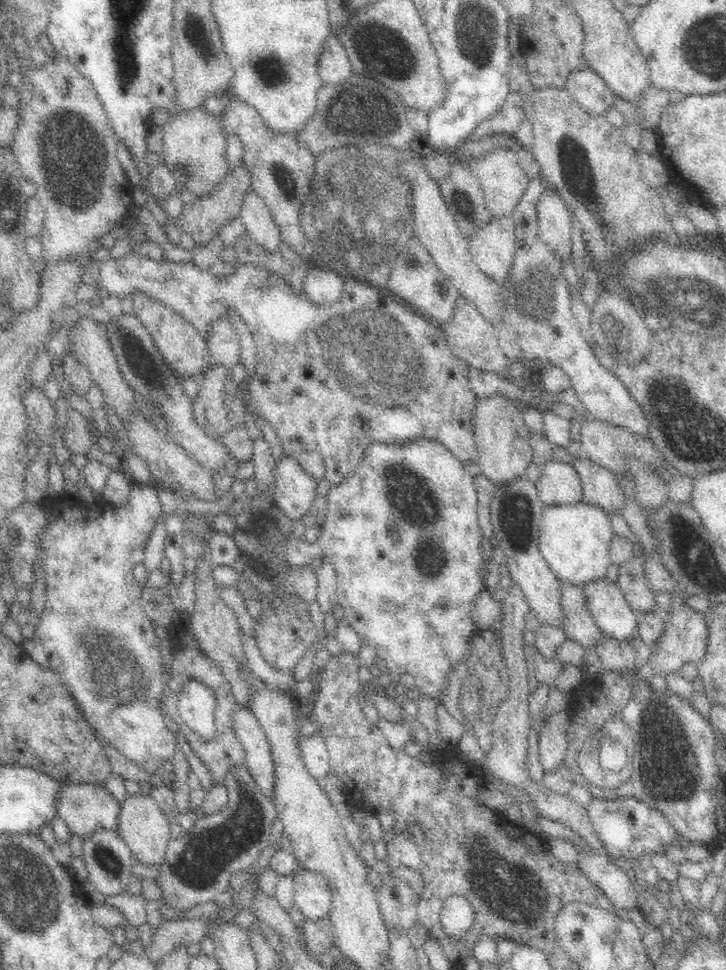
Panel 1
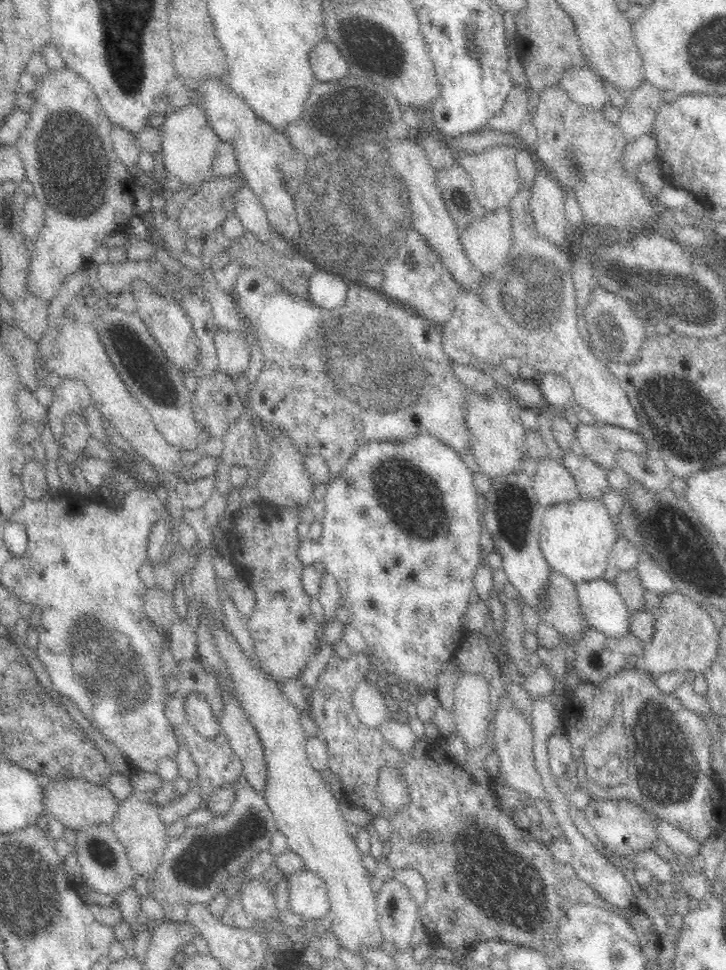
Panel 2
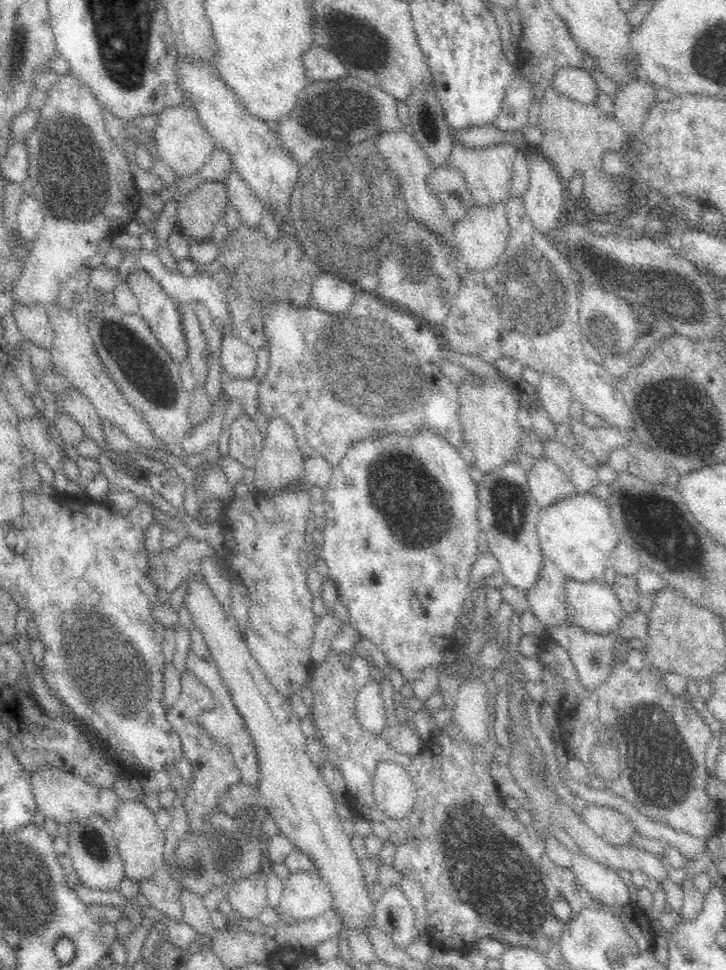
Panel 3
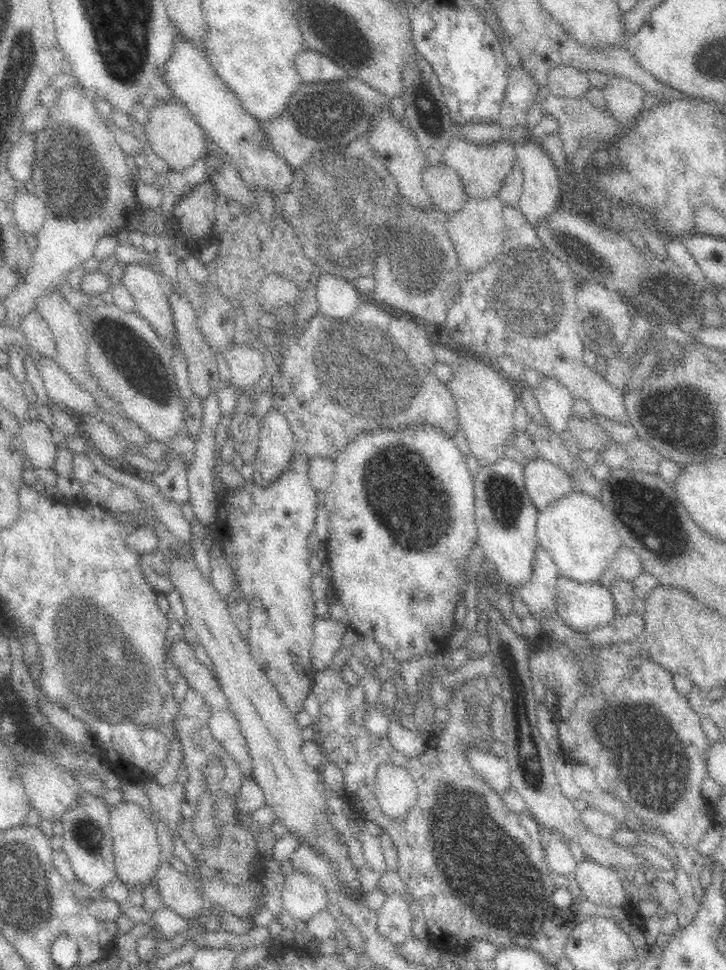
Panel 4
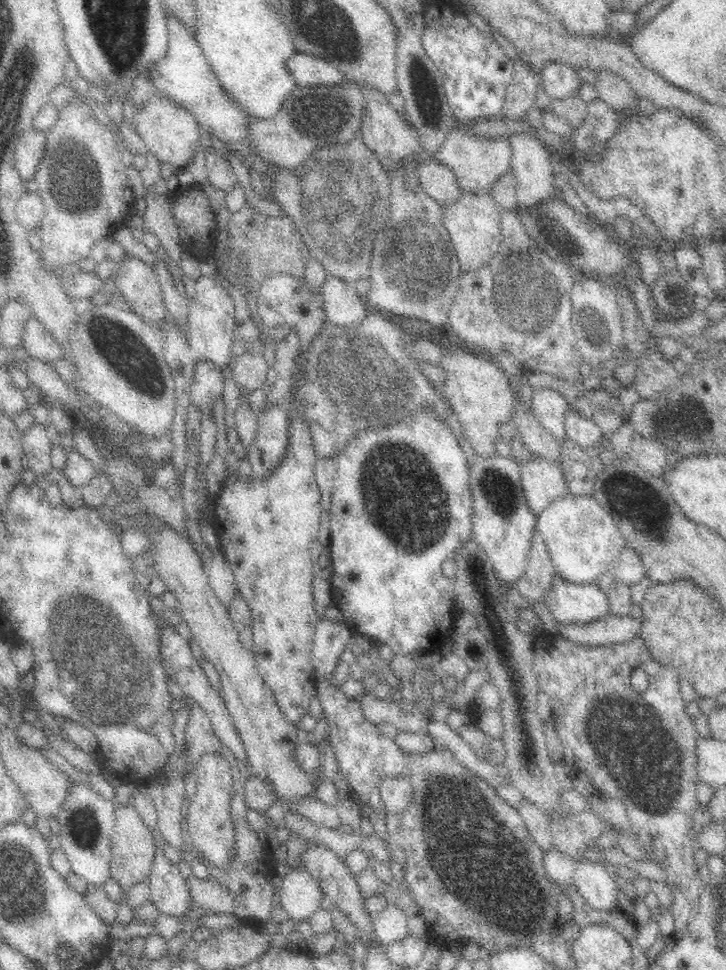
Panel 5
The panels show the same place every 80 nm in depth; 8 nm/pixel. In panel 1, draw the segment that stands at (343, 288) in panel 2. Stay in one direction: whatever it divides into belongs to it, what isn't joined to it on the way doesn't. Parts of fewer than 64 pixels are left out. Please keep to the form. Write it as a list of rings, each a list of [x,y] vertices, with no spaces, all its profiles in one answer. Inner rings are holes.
[[[310,268],[304,277],[303,291],[315,305],[326,306],[334,304],[342,298],[345,283],[340,275],[334,272],[324,272]]]

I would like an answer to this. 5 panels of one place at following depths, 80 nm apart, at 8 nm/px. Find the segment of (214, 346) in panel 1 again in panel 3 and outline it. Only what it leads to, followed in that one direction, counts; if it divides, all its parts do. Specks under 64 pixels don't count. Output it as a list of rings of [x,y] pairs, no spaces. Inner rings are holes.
[[[236,334],[225,336],[222,339],[221,348],[222,365],[229,377],[242,381],[256,380],[258,363],[255,348]]]

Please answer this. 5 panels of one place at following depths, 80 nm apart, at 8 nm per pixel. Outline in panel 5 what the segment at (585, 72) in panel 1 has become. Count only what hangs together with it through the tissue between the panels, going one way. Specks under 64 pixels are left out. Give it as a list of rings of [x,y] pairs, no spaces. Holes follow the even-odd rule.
[[[549,62],[540,70],[540,85],[550,99],[562,100],[576,93],[582,81],[576,71],[566,63]]]

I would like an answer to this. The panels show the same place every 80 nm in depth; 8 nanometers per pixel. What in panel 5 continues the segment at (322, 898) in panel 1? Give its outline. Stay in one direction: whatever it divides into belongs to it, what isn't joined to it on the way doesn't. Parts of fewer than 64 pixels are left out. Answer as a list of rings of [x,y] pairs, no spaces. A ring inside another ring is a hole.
[[[304,867],[291,869],[280,889],[281,907],[295,920],[307,920],[320,909],[319,883]]]

